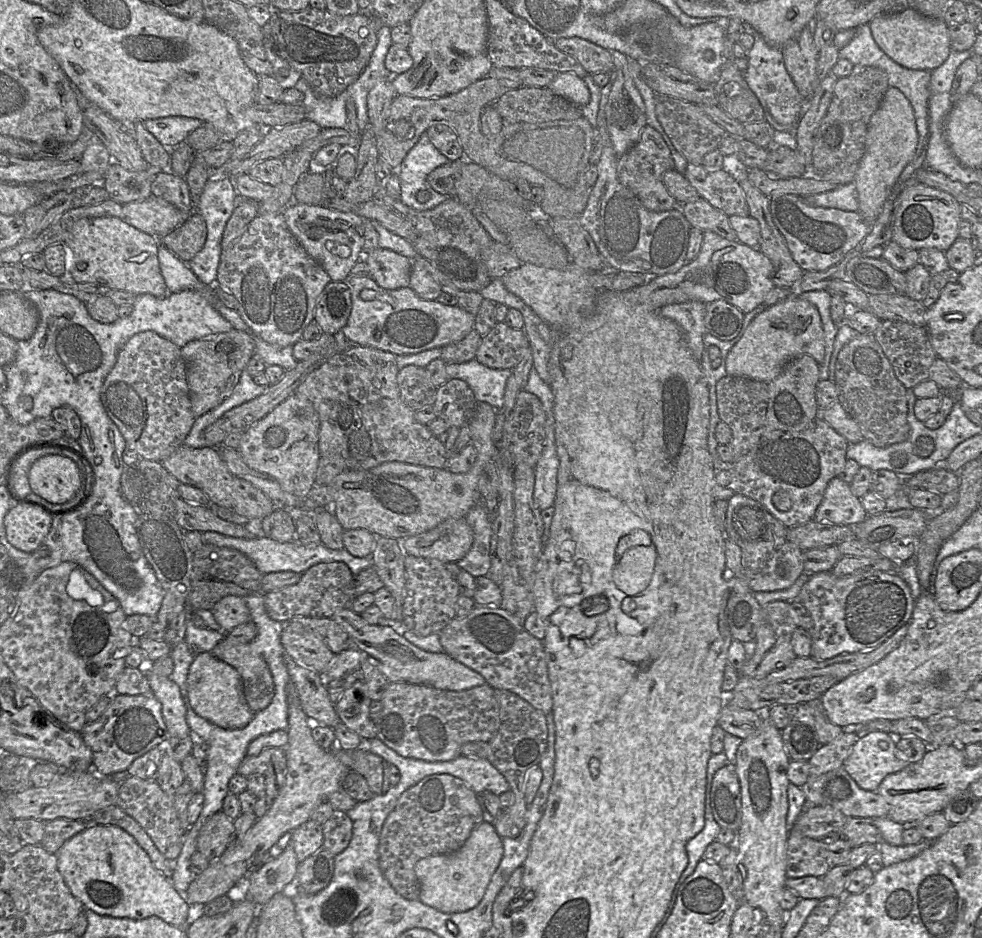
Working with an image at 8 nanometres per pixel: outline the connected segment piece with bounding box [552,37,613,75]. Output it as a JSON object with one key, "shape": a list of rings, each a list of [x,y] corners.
{"shape":[[[580,37],[560,38],[552,41],[557,49],[574,57],[591,75],[594,72],[613,69],[613,57],[609,50]]]}

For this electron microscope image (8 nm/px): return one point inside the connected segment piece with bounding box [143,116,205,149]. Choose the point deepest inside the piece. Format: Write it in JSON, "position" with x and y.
{"position":[170,131]}

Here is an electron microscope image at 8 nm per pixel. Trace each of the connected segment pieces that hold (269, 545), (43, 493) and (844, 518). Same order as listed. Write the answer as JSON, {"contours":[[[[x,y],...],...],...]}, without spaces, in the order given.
{"contours":[[[[206,531],[202,533],[203,544],[212,544],[219,547],[228,547],[236,549],[245,554],[256,566],[256,568],[264,575],[272,572],[292,571],[303,574],[310,567],[326,562],[344,562],[354,576],[362,570],[373,566],[372,555],[366,557],[355,557],[351,555],[345,548],[330,549],[322,543],[318,545],[306,545],[295,539],[290,542],[279,542],[267,536],[253,537],[249,539],[225,536],[223,534]]],[[[52,454],[38,458],[28,474],[32,491],[52,504],[71,500],[82,484],[82,473],[70,458]]],[[[835,477],[828,483],[823,500],[814,515],[814,520],[821,524],[855,526],[863,522],[867,517],[868,514],[861,500],[852,493],[850,485],[839,477]]]]}

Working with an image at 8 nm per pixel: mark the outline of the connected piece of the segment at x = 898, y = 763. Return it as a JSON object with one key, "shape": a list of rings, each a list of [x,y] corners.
{"shape":[[[883,731],[860,734],[842,767],[857,785],[866,791],[876,791],[882,780],[909,763],[895,746],[896,737]]]}

